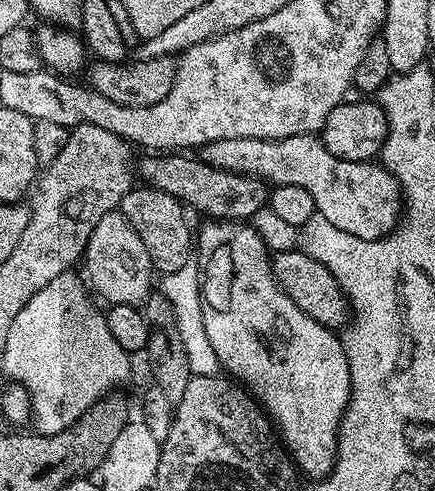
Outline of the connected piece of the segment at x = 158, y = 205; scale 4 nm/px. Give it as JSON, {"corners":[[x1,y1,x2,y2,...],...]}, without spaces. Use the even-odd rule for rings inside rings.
{"corners":[[134,187,127,195,123,195,119,211,135,227,139,239,143,239,143,247,147,247,147,255,151,259,154,270,158,274,174,273,186,268,191,261,195,249,195,237,189,233,189,221,185,218,186,206,164,191,148,187]]}

